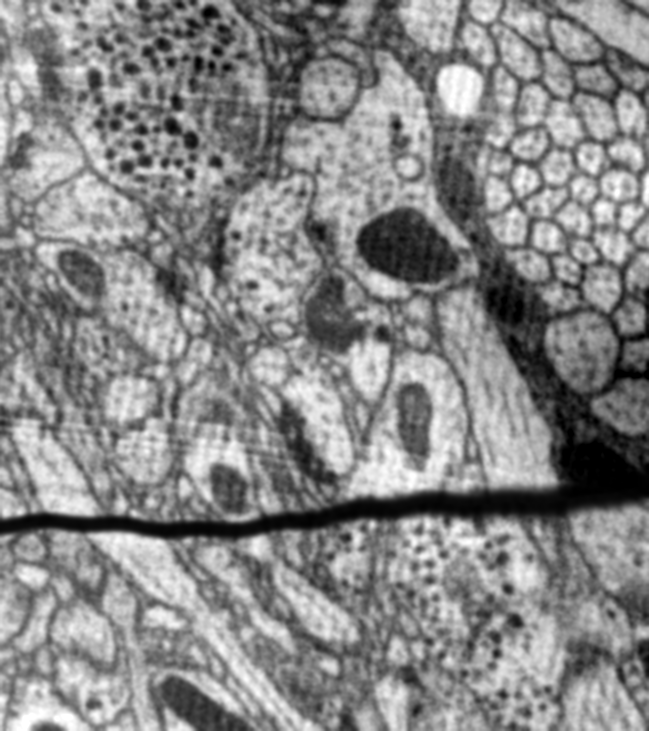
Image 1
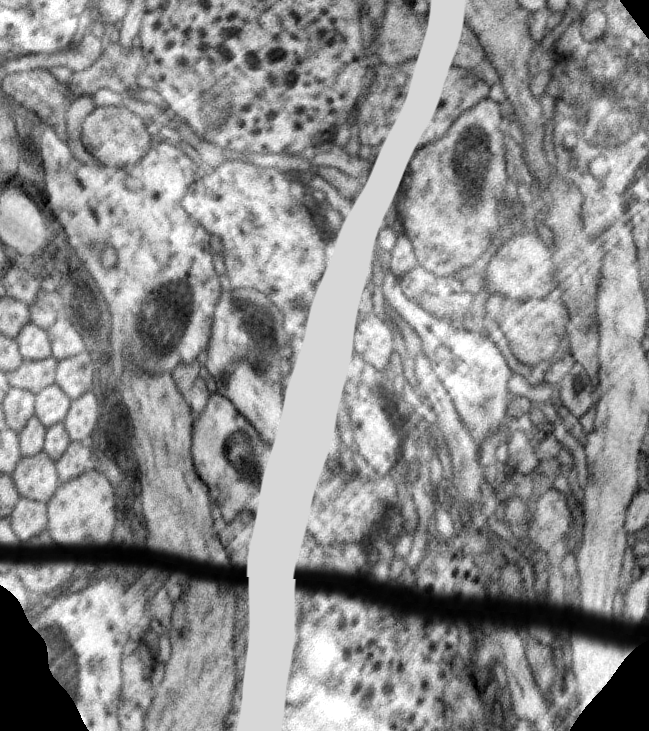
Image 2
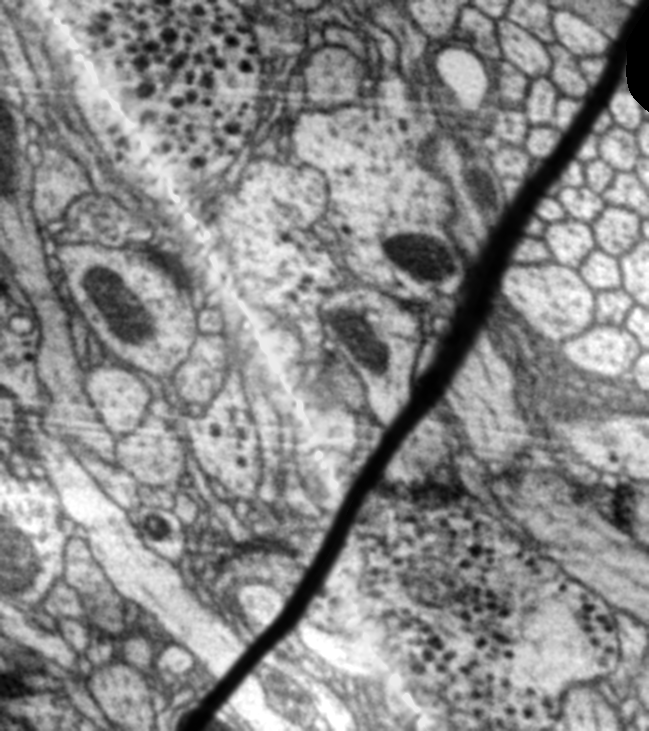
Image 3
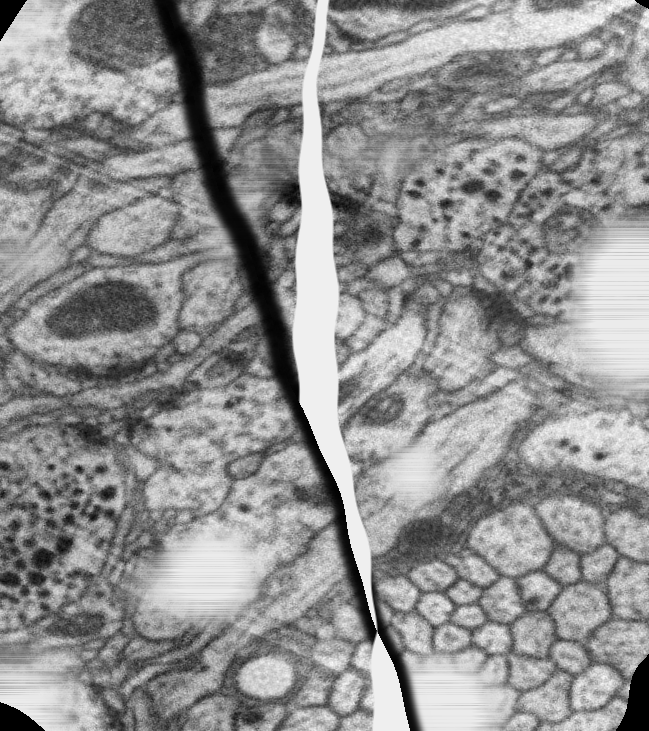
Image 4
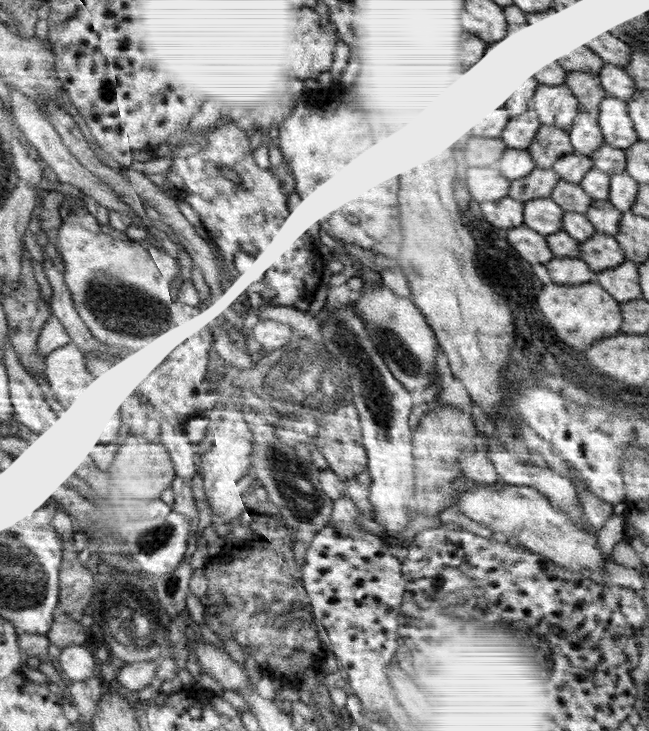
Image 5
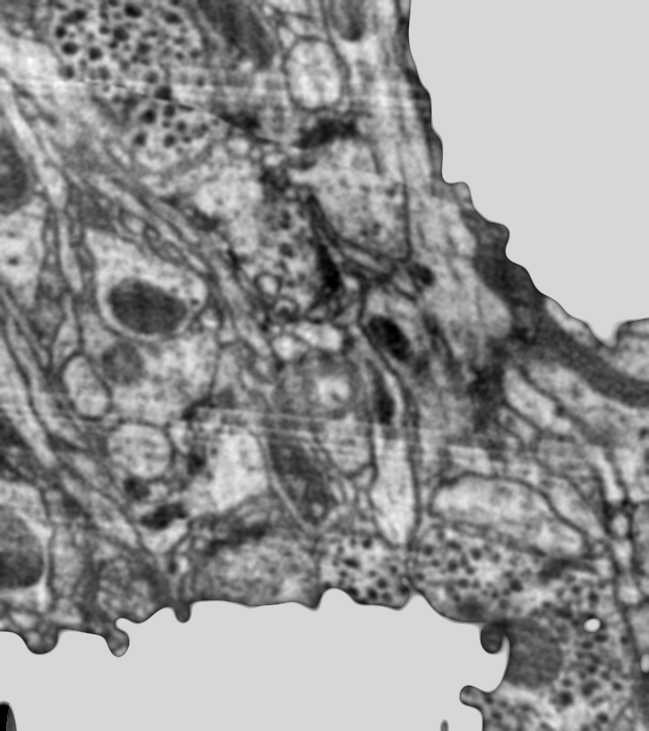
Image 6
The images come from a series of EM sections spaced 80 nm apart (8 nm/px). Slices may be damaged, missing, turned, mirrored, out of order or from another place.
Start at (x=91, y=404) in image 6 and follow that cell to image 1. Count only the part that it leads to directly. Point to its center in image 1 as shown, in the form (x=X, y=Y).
(x=130, y=398)

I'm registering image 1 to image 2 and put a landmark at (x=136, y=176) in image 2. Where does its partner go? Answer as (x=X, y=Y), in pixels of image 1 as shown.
(x=335, y=128)

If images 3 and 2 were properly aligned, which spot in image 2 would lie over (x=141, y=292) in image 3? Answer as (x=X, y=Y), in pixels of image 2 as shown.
(x=441, y=188)

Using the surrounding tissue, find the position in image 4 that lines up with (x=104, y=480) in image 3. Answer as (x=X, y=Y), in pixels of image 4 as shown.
(x=184, y=151)

